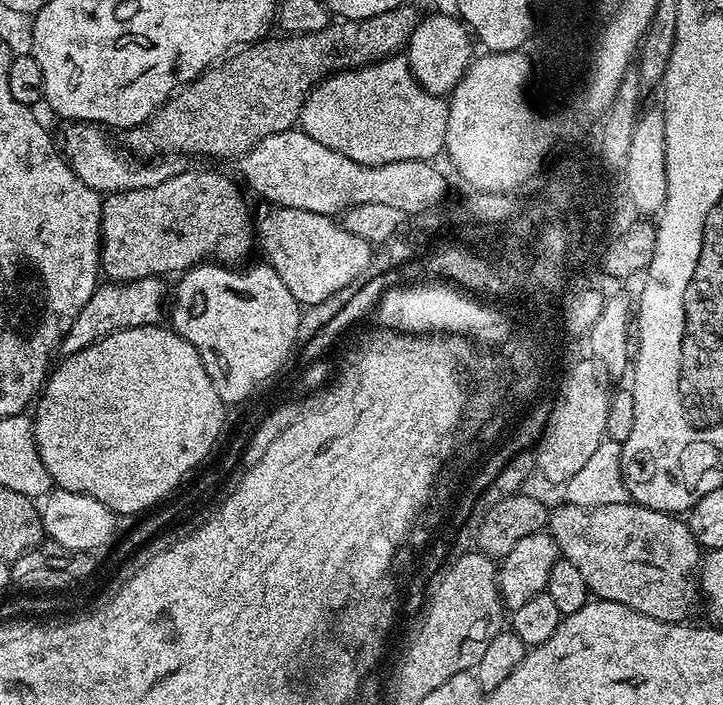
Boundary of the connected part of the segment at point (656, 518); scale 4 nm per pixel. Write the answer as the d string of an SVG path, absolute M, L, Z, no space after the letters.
M560 502L557 508L553 507L548 513L548 526L546 531L549 536L554 538L561 557L570 562L574 562L574 566L578 566L579 572L582 573L583 580L586 581L588 591L593 597L601 600L609 600L610 602L618 602L622 606L630 606L630 610L638 610L638 614L646 614L650 618L658 618L667 624L679 624L687 621L689 617L691 617L688 615L695 610L696 604L698 608L698 569L702 563L702 549L683 519L666 512L650 510L646 506L635 502L611 504L610 506L574 506L567 502Z

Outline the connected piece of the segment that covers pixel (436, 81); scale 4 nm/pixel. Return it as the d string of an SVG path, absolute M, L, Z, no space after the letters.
M434 14L417 23L406 49L409 68L421 87L432 95L447 95L456 87L474 58L471 33L459 17Z

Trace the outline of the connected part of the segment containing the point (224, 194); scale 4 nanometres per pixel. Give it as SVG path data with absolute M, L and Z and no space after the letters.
M200 168L197 172L185 170L176 176L166 178L166 182L158 182L158 186L146 186L138 190L126 190L125 192L114 192L105 195L102 200L102 226L100 227L100 267L103 275L112 282L123 282L125 280L137 280L147 276L167 277L167 272L183 274L190 268L196 267L201 262L216 261L225 266L236 266L254 252L254 216L248 212L248 204L244 201L245 189L235 179L231 180L224 172L211 172L208 168Z

